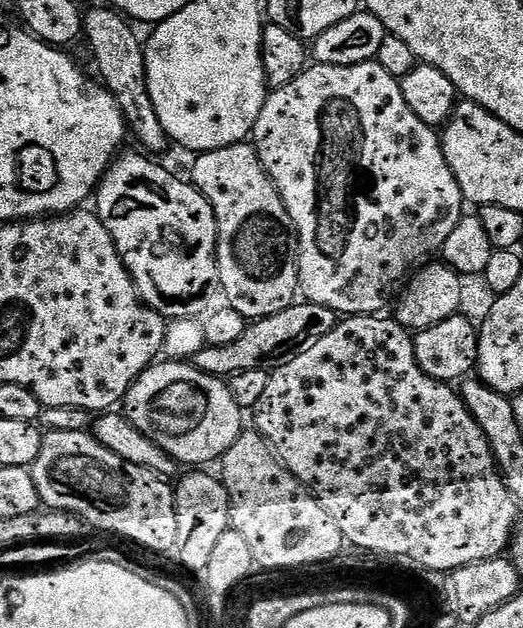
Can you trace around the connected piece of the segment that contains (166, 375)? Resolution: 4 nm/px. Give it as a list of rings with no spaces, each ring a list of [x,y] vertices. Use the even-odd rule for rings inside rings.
[[[158,360],[150,365],[127,391],[124,413],[141,434],[148,436],[152,444],[166,453],[167,459],[174,461],[175,458],[183,462],[186,468],[202,468],[205,462],[217,463],[244,429],[243,407],[236,404],[229,385],[223,379],[200,372],[194,365],[182,360]]]

